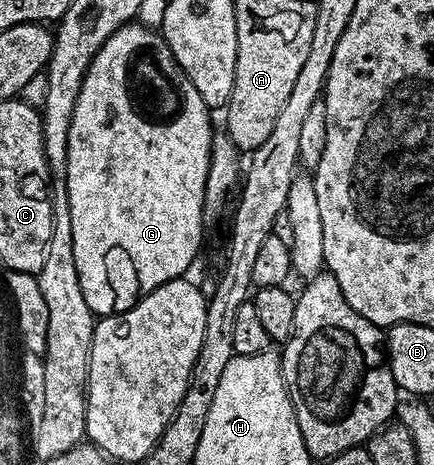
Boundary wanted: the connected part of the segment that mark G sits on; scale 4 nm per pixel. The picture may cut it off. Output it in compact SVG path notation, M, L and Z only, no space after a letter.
M127 24L122 26L102 45L100 52L96 52L96 56L90 61L90 67L86 70L86 75L80 88L80 96L76 100L76 108L72 112L72 124L68 128L66 187L68 188L68 208L72 216L72 252L76 256L76 272L80 276L80 292L84 292L84 300L88 300L88 308L96 316L122 314L126 310L130 310L145 294L150 294L156 288L163 286L164 283L171 282L173 278L183 277L187 273L186 269L193 264L194 257L197 256L198 249L202 246L202 217L207 217L208 214L206 209L206 185L208 184L208 172L210 171L210 149L214 147L214 136L216 133L215 127L210 127L210 114L212 114L211 107L204 104L204 100L200 96L200 92L196 92L192 80L188 80L188 76L182 71L180 64L176 64L176 60L168 48L168 44L162 39L162 35L157 29L141 24Z

